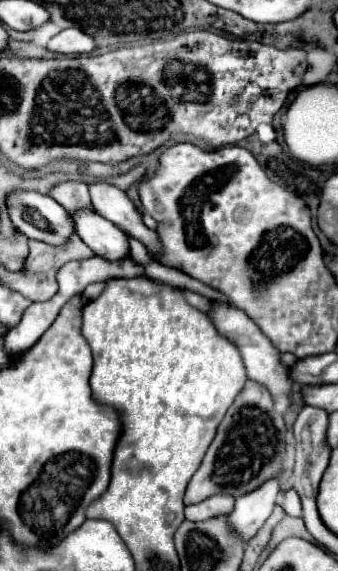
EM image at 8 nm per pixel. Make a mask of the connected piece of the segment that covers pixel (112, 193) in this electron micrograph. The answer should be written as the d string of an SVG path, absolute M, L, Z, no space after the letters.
M92 183L90 199L92 199L92 207L102 217L106 217L114 225L118 225L130 237L140 239L152 255L156 255L160 251L158 235L142 223L140 213L136 211L136 207L132 205L132 201L128 199L128 195L122 189L114 187L110 183Z

